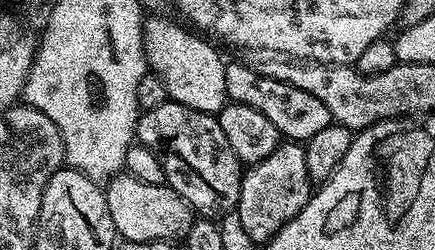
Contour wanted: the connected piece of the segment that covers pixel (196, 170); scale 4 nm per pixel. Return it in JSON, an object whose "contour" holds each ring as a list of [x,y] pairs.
{"contour":[[[166,102],[146,108],[138,115],[135,136],[159,158],[165,171],[165,183],[188,202],[194,213],[220,218],[236,209],[243,165],[235,150],[231,150],[214,113]]]}

